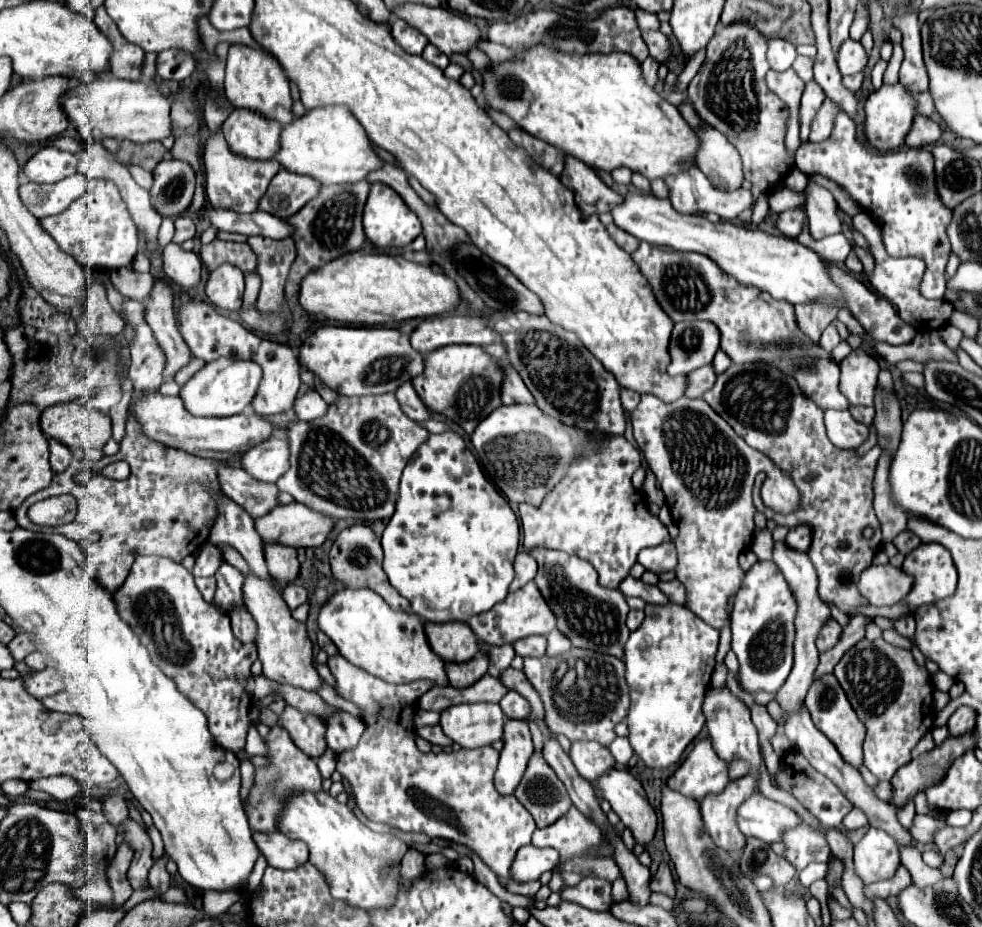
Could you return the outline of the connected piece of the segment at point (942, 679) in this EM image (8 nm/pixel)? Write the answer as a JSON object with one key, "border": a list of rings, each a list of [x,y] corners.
{"border":[[[937,671],[937,673],[933,675],[933,683],[935,683],[935,687],[937,687],[939,691],[943,691],[943,693],[949,693],[949,689],[951,689],[951,685],[953,685],[955,681],[953,681],[953,677],[945,675],[943,671]]]}

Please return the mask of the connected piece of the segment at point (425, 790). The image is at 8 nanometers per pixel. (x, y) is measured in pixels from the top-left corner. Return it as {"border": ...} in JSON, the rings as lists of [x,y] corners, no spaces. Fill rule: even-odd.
{"border":[[[339,653],[331,655],[327,659],[327,665],[335,677],[337,695],[355,703],[361,711],[363,723],[367,725],[357,747],[337,755],[337,771],[351,781],[357,805],[367,815],[367,819],[393,825],[405,833],[423,833],[429,835],[431,839],[441,837],[445,841],[463,843],[469,849],[473,849],[489,865],[491,871],[509,879],[509,867],[515,859],[517,849],[531,843],[531,835],[537,827],[529,811],[525,811],[525,807],[521,807],[521,803],[515,797],[505,797],[495,789],[493,775],[499,763],[499,751],[493,747],[481,747],[481,749],[453,749],[449,753],[447,751],[423,753],[415,745],[413,715],[419,697],[431,687],[435,687],[435,683],[421,679],[405,685],[391,685],[385,683],[383,679],[377,679],[375,675],[365,673],[363,669],[357,669],[349,661],[345,661]]]}

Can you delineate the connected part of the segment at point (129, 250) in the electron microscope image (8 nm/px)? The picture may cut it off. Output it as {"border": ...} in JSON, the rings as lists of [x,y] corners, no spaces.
{"border":[[[89,179],[87,191],[77,201],[73,201],[63,213],[41,219],[41,225],[57,245],[83,267],[115,271],[131,263],[137,253],[137,227],[117,187],[107,179]]]}

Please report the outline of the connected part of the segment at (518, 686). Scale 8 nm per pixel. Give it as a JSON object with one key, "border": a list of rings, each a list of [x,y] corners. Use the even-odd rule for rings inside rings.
{"border":[[[507,669],[503,675],[501,675],[501,683],[507,687],[507,689],[513,689],[517,693],[521,693],[529,703],[531,703],[531,715],[539,721],[545,723],[545,709],[543,709],[543,703],[541,703],[541,697],[537,695],[535,687],[531,687],[531,683],[527,681],[525,673],[523,671],[515,671],[515,669]]]}

